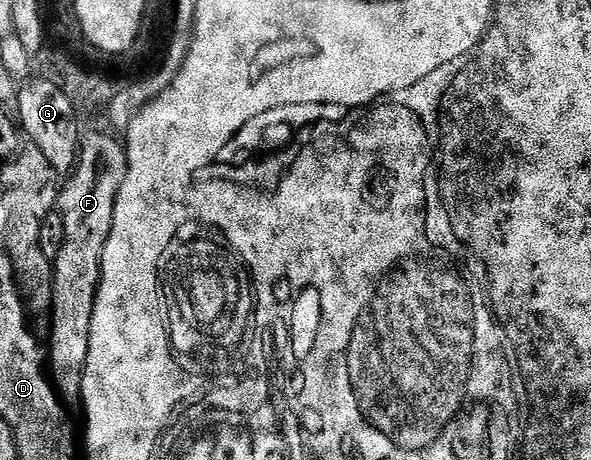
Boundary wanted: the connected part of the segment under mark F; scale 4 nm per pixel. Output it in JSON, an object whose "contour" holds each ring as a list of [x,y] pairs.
{"contour":[[[93,133],[81,142],[77,168],[68,174],[66,183],[59,193],[59,212],[63,219],[63,227],[67,227],[67,239],[63,242],[63,251],[59,251],[53,266],[53,307],[47,344],[49,346],[49,376],[57,388],[57,396],[66,406],[80,406],[84,391],[85,364],[87,351],[91,347],[91,319],[95,311],[97,288],[101,286],[101,260],[103,251],[109,242],[115,219],[115,203],[119,191],[123,187],[123,179],[127,175],[127,159],[125,145],[105,133]]]}

